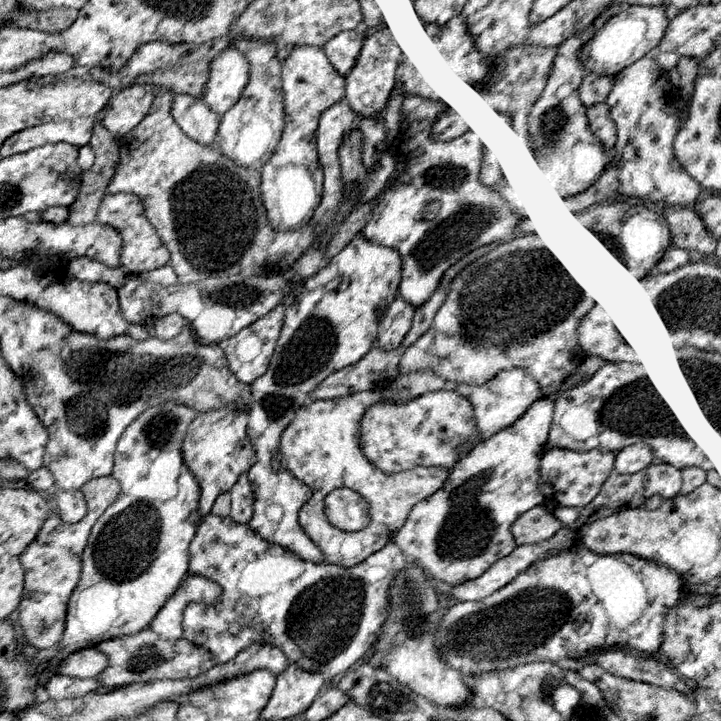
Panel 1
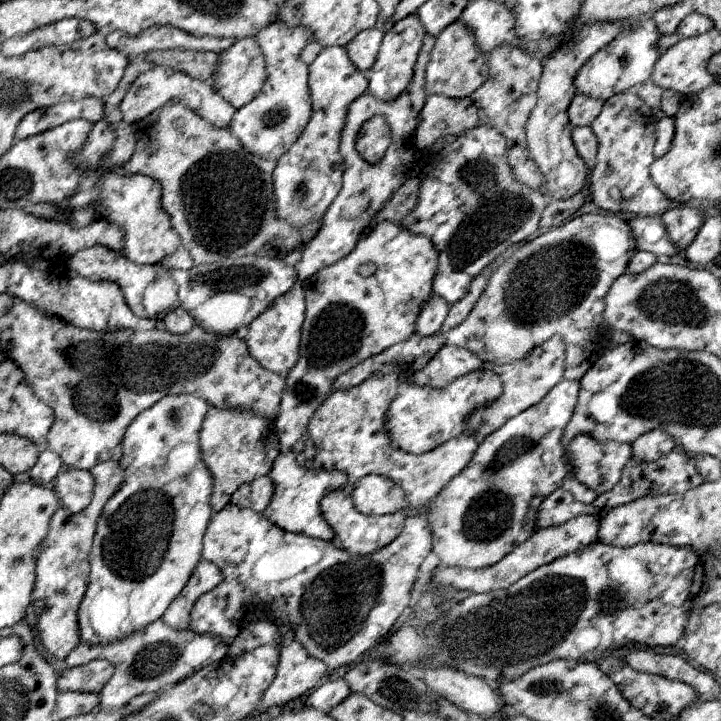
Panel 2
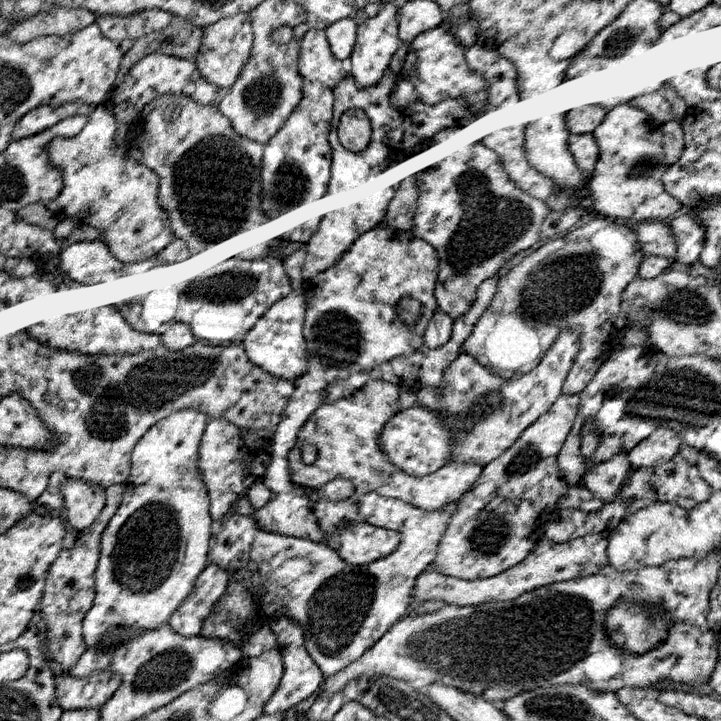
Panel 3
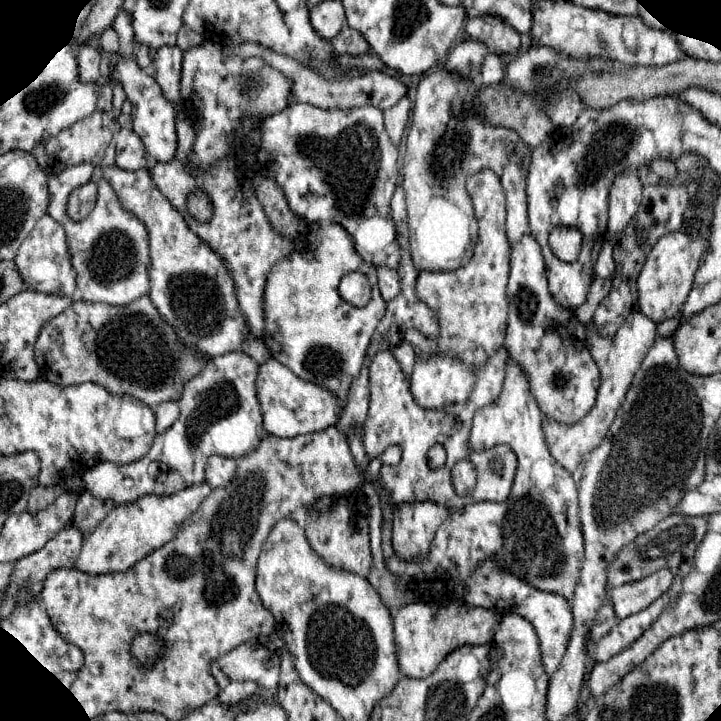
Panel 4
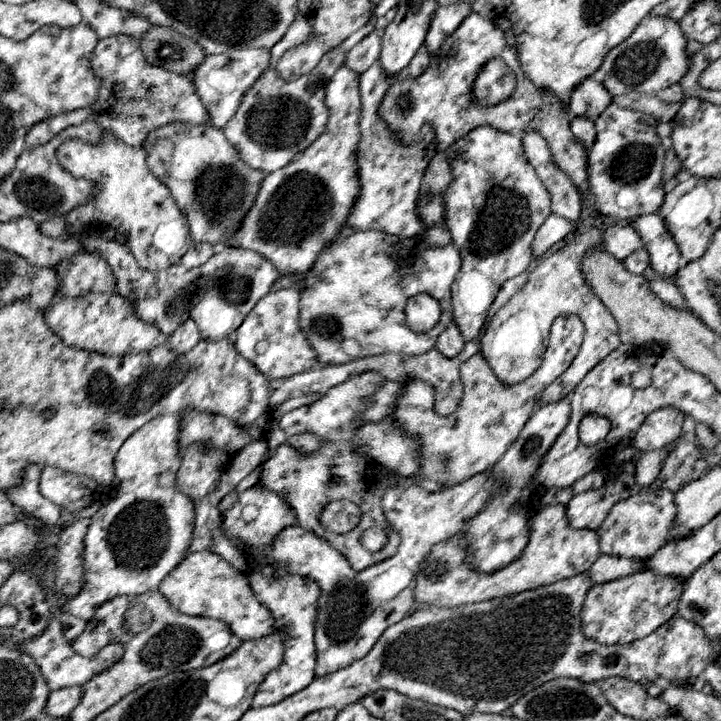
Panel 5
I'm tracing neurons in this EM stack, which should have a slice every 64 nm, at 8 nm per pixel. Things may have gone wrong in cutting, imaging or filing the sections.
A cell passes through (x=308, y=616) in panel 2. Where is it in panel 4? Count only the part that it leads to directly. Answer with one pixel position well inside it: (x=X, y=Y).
(x=535, y=533)

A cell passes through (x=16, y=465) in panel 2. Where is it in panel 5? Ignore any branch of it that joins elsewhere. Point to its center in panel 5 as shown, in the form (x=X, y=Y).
(x=38, y=408)

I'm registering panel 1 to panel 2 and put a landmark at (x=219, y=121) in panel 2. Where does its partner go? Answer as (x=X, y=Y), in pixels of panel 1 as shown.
(x=201, y=132)

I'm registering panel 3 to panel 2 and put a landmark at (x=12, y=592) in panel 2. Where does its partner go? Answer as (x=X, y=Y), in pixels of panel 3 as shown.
(x=17, y=609)

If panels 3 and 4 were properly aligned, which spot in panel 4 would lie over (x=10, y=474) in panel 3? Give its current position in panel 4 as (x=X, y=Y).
(x=185, y=694)

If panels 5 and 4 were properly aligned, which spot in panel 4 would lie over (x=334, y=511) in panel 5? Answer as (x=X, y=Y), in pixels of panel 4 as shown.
(x=457, y=479)

